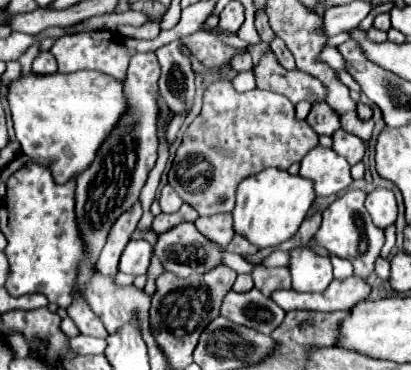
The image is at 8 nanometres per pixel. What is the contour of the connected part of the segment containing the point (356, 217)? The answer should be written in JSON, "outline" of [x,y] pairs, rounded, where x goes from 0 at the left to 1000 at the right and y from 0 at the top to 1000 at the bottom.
{"outline":[[[847,514],[827,535],[818,535],[793,568],[788,568],[788,595],[779,622],[769,627],[764,649],[774,665],[793,670],[803,686],[852,703],[861,719],[861,741],[876,751],[895,751],[910,735],[910,708],[925,692],[929,659],[934,659],[934,627],[910,611],[895,568],[886,562],[891,519],[881,514]]]}

